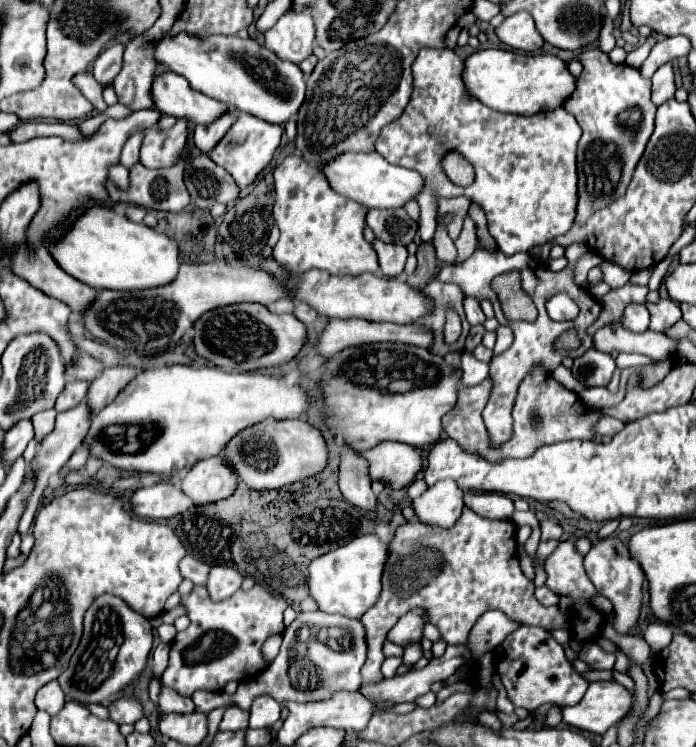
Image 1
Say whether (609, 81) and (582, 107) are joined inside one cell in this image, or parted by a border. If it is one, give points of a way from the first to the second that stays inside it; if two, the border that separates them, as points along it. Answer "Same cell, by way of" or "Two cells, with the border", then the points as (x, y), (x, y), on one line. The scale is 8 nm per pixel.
Same cell, by way of (594, 84), (586, 96)

